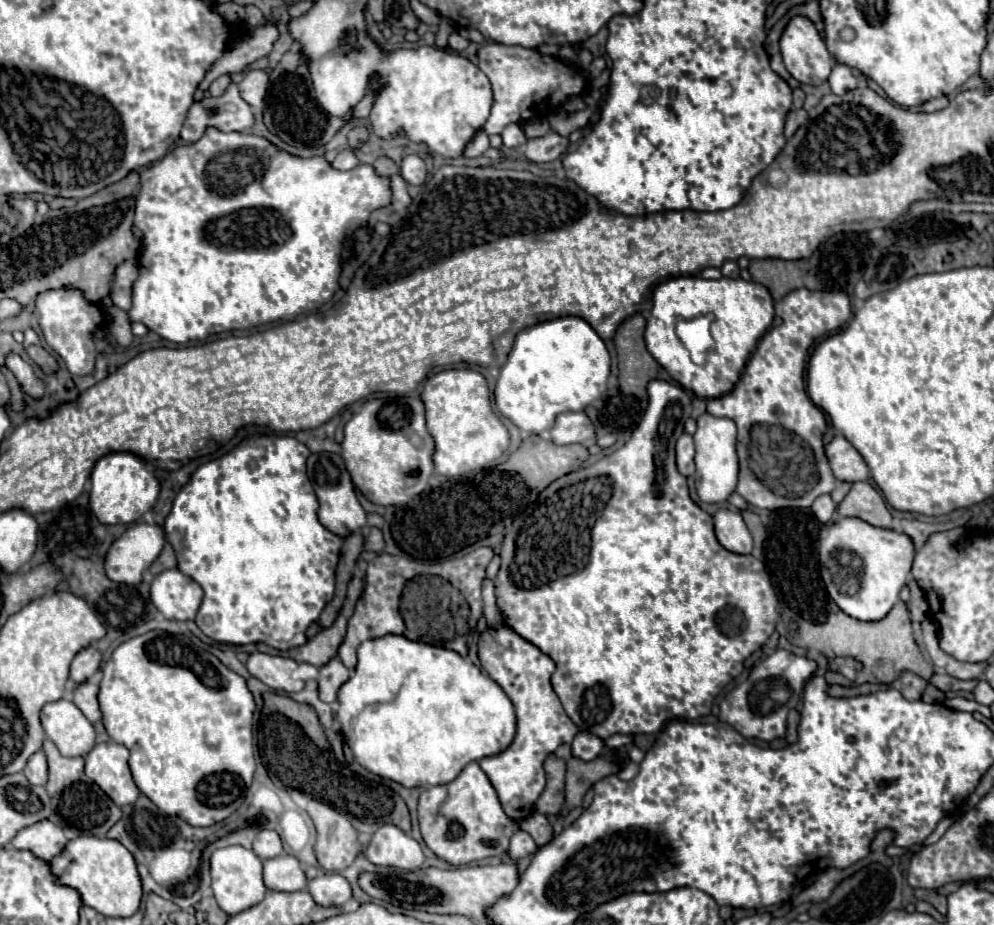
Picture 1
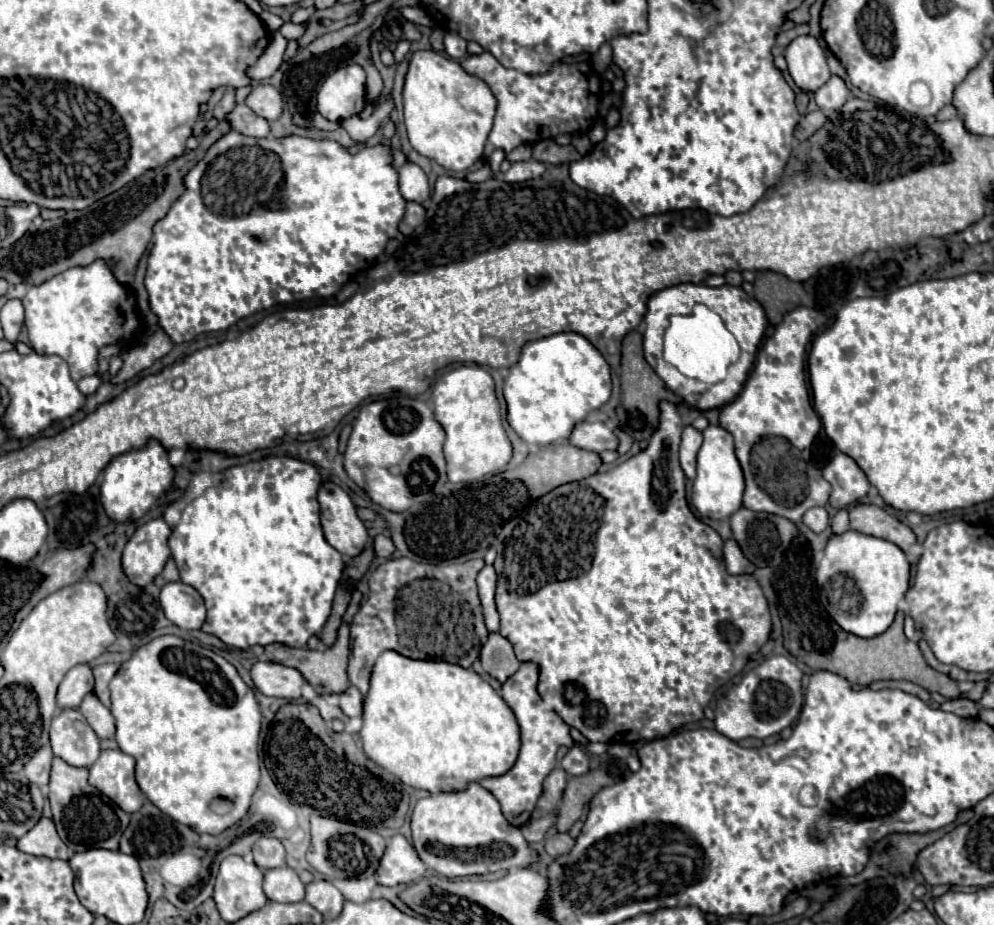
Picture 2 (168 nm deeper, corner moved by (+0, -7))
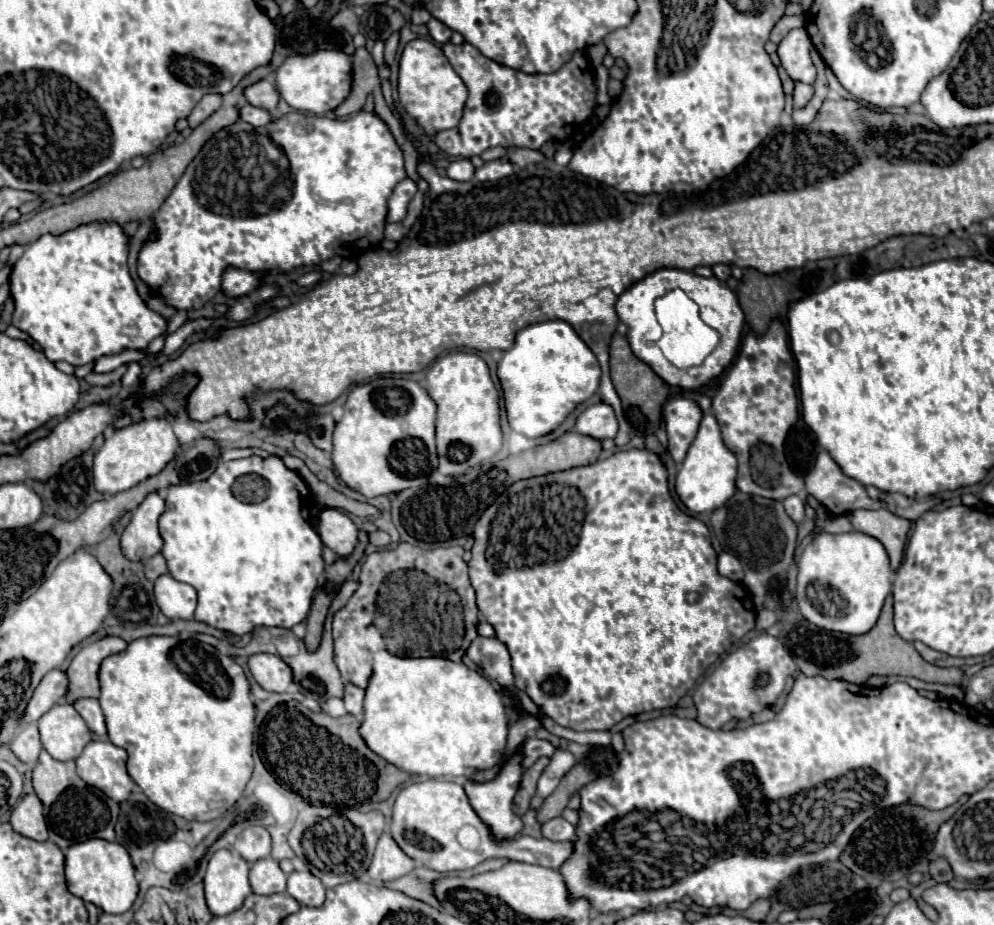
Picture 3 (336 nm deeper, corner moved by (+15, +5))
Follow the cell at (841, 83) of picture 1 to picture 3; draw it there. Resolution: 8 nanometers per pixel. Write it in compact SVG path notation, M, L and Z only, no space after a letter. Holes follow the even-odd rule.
M796 82L794 94L792 94L794 96L794 108L804 108L810 102L812 94L814 94L814 88L812 86L802 84L802 82Z

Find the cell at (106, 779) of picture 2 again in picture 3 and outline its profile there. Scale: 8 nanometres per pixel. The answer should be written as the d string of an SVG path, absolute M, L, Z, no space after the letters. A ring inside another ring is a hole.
M92 740L76 758L76 770L88 786L102 790L114 802L124 802L134 786L126 772L126 752L106 740Z

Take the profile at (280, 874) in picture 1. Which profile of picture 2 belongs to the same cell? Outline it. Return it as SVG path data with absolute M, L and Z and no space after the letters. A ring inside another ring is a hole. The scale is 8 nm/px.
M289 866L267 870L263 890L273 902L301 902L305 898L305 884Z

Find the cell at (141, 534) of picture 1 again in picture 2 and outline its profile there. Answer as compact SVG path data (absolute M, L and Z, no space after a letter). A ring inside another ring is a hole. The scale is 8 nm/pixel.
M157 518L139 526L129 538L123 550L121 566L135 586L147 586L163 570L171 554L167 546L169 534L171 530L165 520Z

